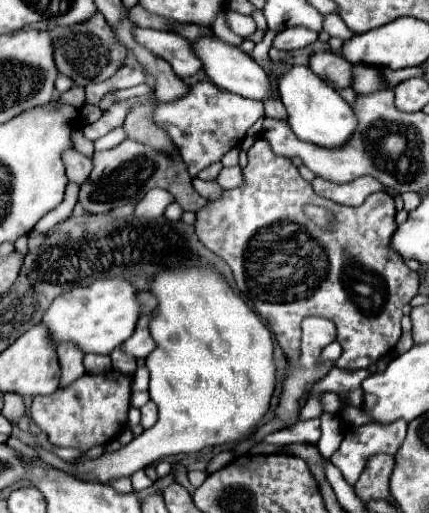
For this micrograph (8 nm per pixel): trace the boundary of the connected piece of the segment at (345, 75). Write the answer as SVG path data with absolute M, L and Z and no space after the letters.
M317 51L309 59L309 67L315 75L319 75L325 83L333 87L349 87L351 85L351 63L337 53L331 51Z

